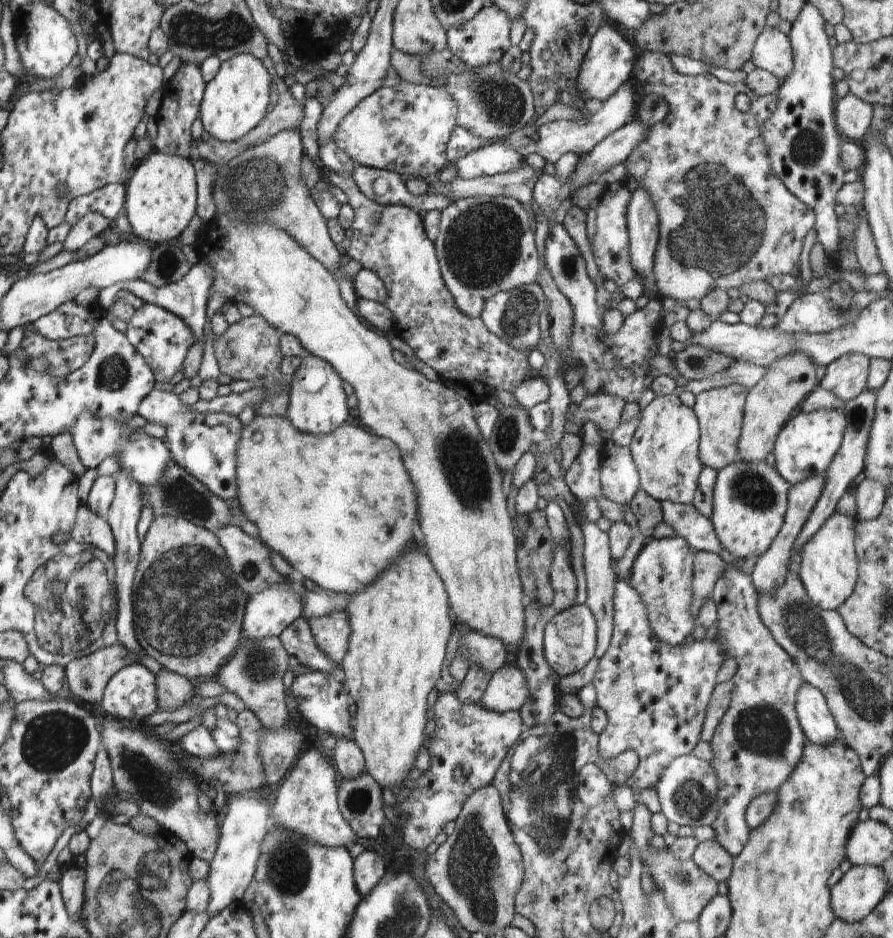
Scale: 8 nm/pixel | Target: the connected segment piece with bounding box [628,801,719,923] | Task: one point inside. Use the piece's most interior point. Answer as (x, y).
(687, 890)

